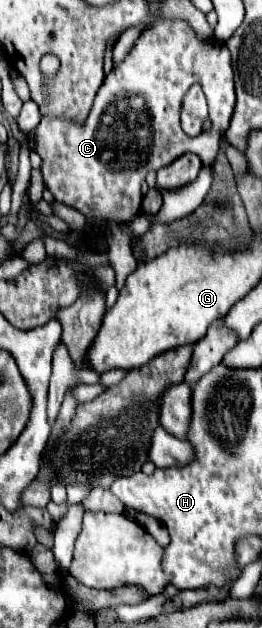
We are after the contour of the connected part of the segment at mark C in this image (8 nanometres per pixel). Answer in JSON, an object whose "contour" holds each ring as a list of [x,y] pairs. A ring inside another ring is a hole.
{"contour":[[[159,21],[159,25],[141,33],[135,41],[131,53],[123,63],[105,77],[93,107],[87,119],[79,125],[75,121],[63,121],[63,117],[43,117],[37,125],[37,153],[43,159],[43,183],[55,199],[63,205],[69,205],[83,215],[101,217],[107,221],[123,223],[139,213],[141,203],[141,185],[149,171],[157,171],[183,153],[195,153],[201,157],[205,167],[211,167],[219,149],[219,133],[229,127],[229,119],[235,107],[235,89],[233,89],[233,69],[231,55],[223,41],[211,39],[207,43],[199,41],[191,27],[185,21]],[[193,83],[201,83],[211,117],[211,131],[203,131],[199,137],[189,137],[181,129],[181,105],[187,89]]]}

